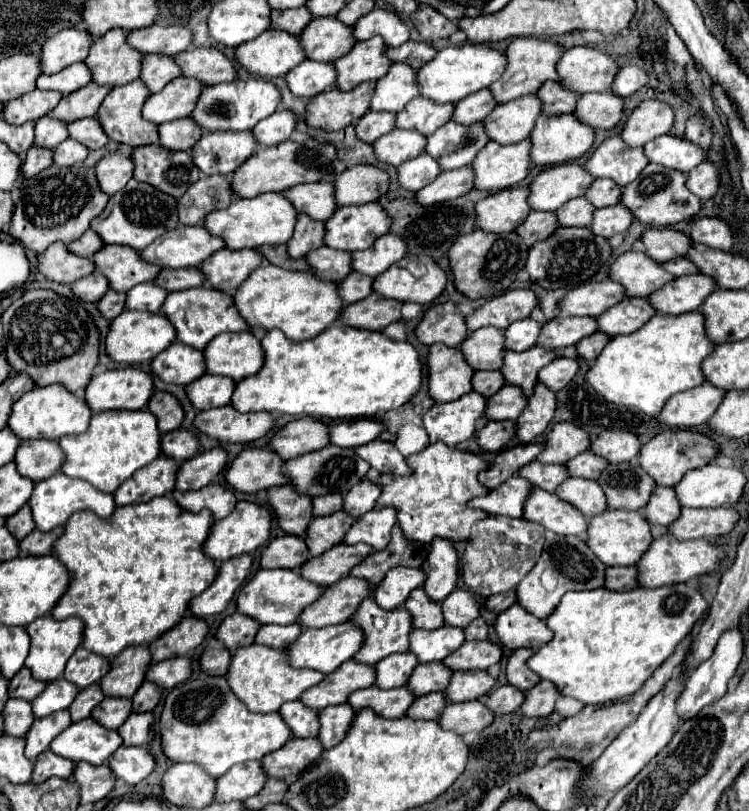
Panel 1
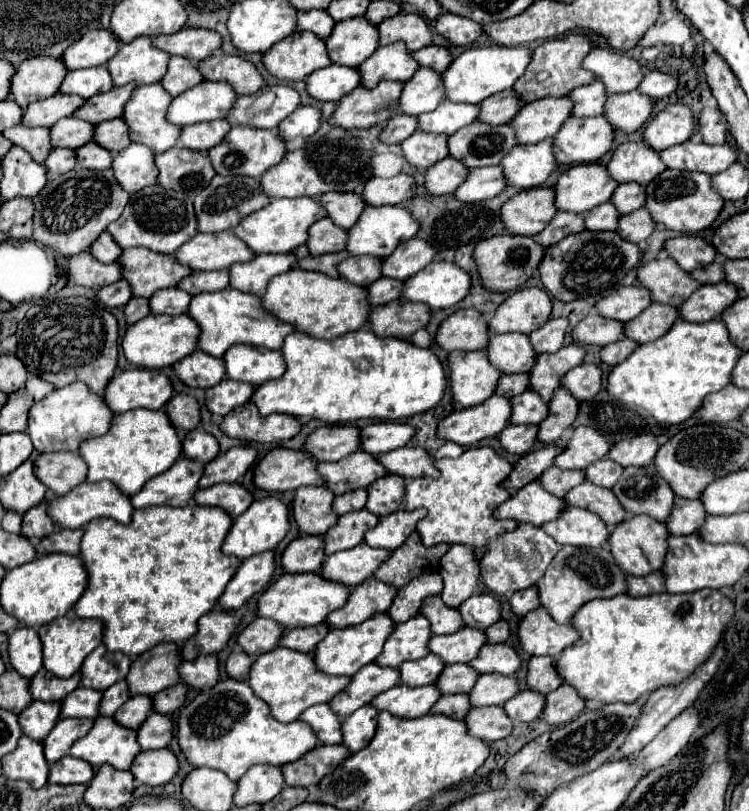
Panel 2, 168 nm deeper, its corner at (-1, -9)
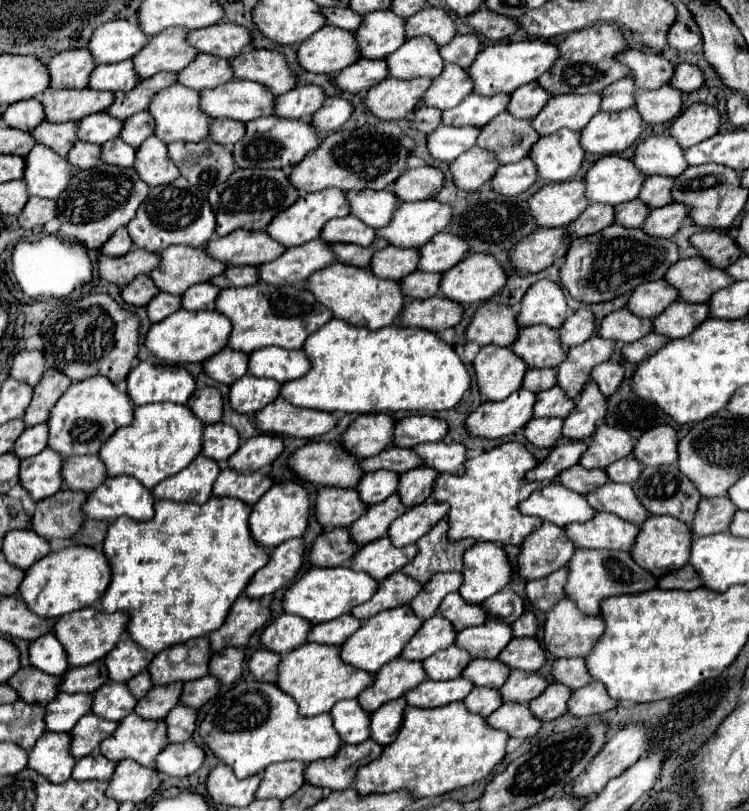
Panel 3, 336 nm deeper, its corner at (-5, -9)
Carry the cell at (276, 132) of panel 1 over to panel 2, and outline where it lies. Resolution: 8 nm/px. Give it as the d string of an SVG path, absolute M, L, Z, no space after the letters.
M301 106L297 108L283 124L279 124L279 132L283 132L283 140L293 140L295 136L309 138L313 136L321 126L321 108L313 106Z

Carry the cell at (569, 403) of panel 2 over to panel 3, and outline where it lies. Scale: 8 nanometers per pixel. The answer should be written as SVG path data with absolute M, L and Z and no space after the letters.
M587 382L583 396L579 396L571 416L563 420L563 436L571 440L587 440L597 422L605 416L605 396L599 392L595 382Z

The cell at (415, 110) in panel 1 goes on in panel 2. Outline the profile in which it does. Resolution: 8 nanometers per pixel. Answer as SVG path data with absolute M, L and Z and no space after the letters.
M451 100L441 102L433 112L419 116L419 130L435 134L455 134L459 128L471 124L479 116L479 104L457 104Z

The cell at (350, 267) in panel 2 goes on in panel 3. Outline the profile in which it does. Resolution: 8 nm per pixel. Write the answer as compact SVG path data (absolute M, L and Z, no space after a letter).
M387 246L373 254L369 262L369 270L385 280L401 280L407 274L415 272L417 260L419 260L419 252L413 248Z

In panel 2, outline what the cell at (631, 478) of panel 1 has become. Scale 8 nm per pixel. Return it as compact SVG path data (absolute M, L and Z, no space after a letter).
M653 466L625 468L613 492L629 516L649 514L661 522L667 520L675 502L675 492Z

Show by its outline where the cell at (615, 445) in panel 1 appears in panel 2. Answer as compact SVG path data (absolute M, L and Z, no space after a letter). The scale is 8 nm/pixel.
M641 434L641 436L629 438L629 440L621 440L619 444L615 444L611 448L611 452L607 456L611 460L619 462L623 468L627 468L627 466L651 464L657 450L659 450L657 438L653 434Z

